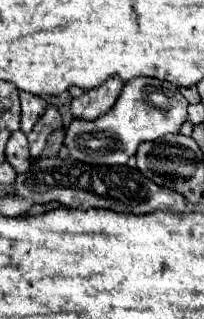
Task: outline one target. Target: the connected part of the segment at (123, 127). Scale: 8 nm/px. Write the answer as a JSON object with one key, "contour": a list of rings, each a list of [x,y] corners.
{"contour":[[[146,76],[132,78],[130,82],[126,82],[112,110],[108,110],[96,120],[74,118],[66,130],[64,146],[68,148],[70,156],[78,162],[104,164],[104,166],[126,164],[128,158],[136,154],[142,142],[178,132],[180,126],[186,122],[188,116],[186,108],[188,102],[174,84]]]}

